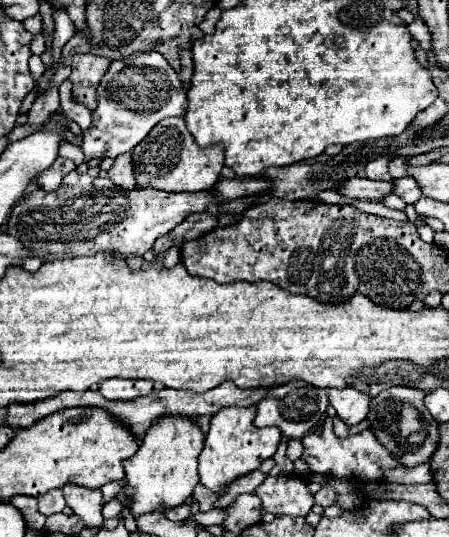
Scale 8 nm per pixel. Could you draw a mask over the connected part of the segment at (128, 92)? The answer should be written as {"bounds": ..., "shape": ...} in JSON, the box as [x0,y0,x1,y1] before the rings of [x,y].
{"bounds":[83,53,187,159],"shape":[[[135,53],[129,59],[111,61],[105,79],[97,87],[97,107],[91,127],[83,131],[85,157],[105,159],[133,151],[133,147],[165,117],[181,117],[187,111],[187,93],[181,79],[161,53]]]}

